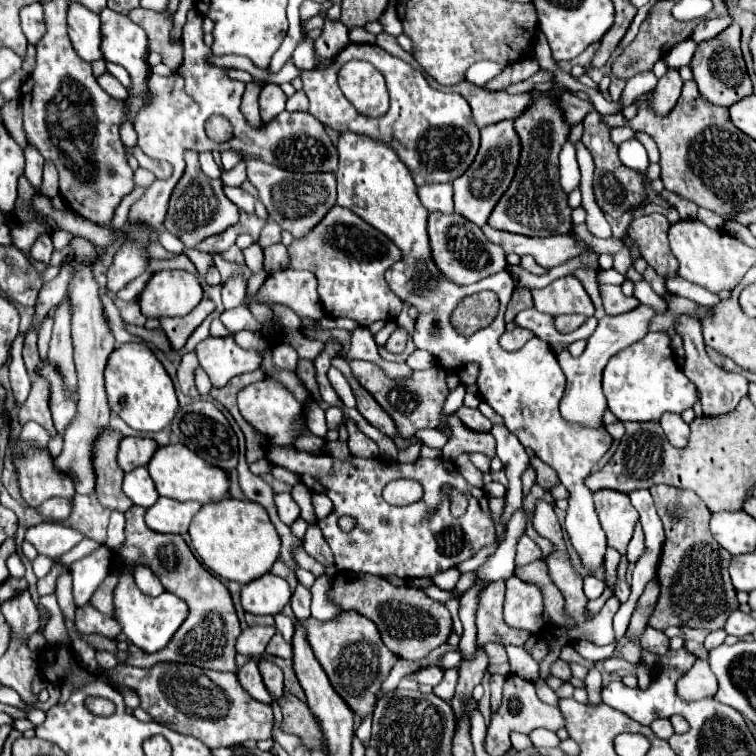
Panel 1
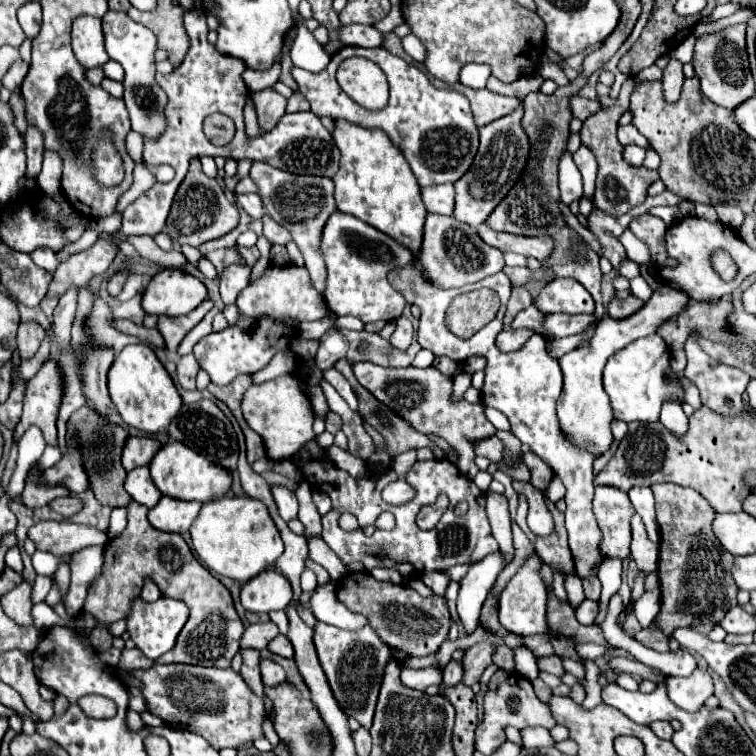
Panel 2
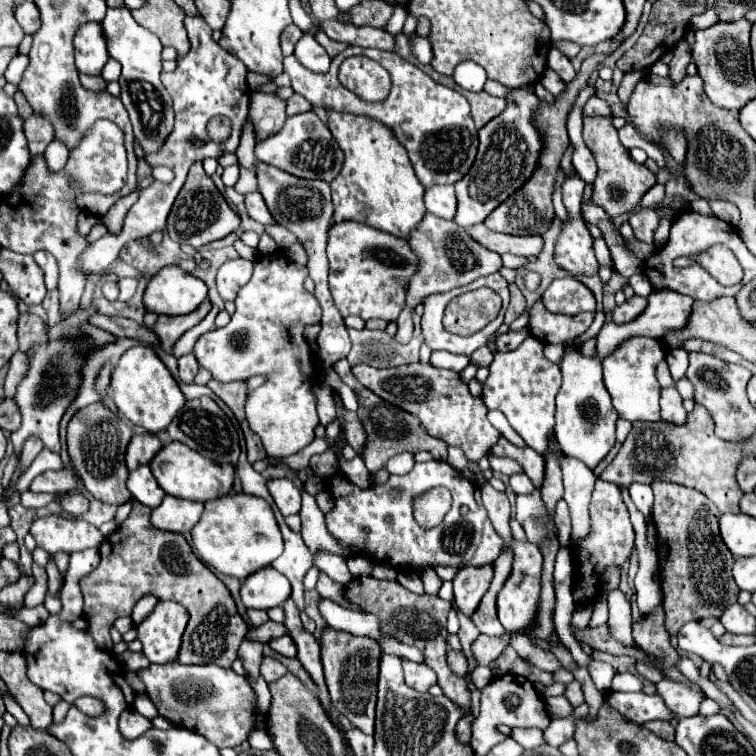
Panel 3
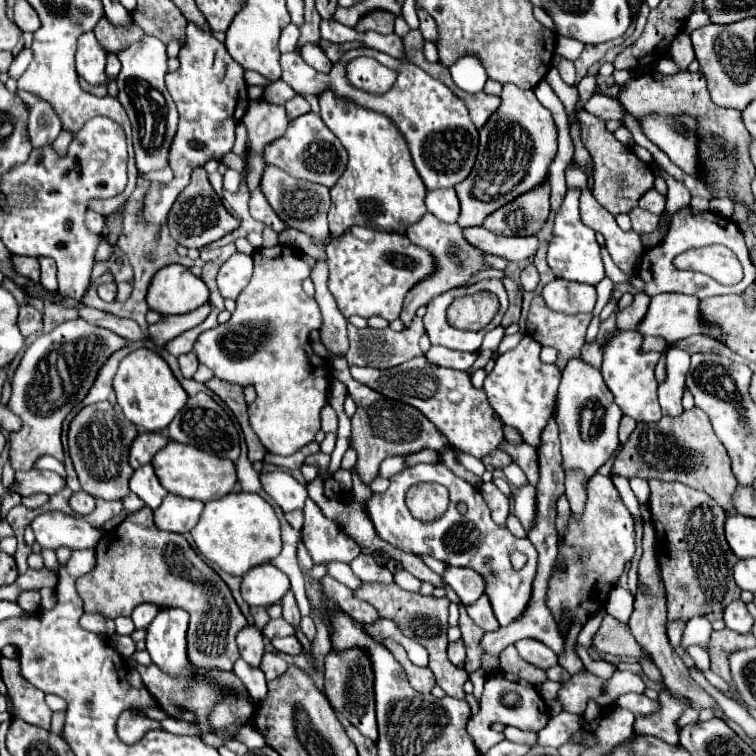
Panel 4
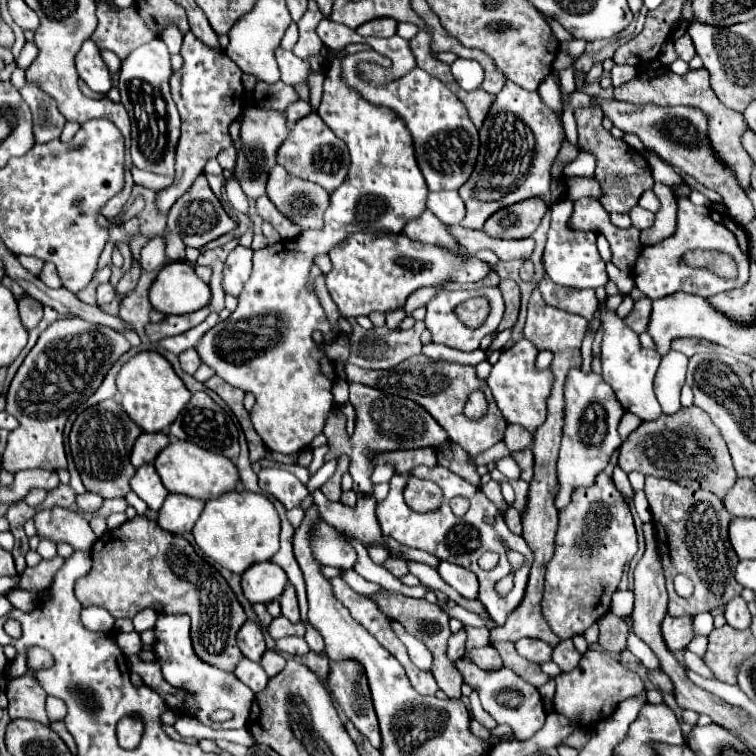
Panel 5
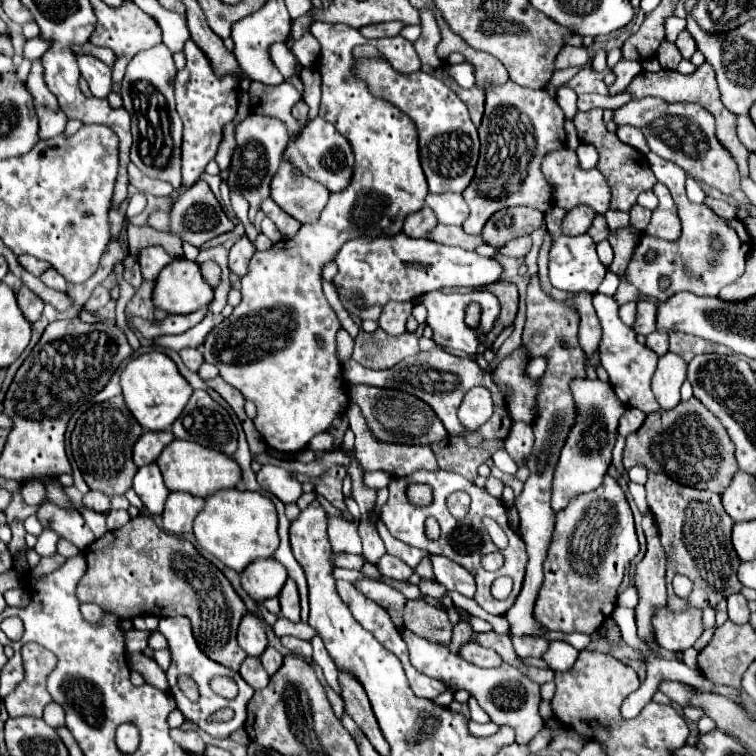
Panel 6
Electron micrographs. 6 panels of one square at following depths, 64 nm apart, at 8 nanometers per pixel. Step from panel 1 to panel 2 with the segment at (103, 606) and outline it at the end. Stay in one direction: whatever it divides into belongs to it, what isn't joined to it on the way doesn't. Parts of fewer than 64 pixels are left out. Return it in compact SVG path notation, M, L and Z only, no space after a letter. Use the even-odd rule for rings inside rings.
M130 502L128 504L128 526L124 528L122 536L116 540L108 540L106 544L106 562L100 580L96 580L90 588L90 594L84 602L84 612L96 616L97 625L90 633L90 640L98 652L109 645L108 625L116 620L124 619L130 611L130 602L138 594L148 574L162 590L164 596L182 600L190 608L192 616L192 632L180 632L180 640L176 640L178 648L172 648L164 656L156 660L148 660L138 649L124 649L118 668L125 671L148 669L152 664L196 664L196 666L216 666L216 668L230 668L234 654L240 650L238 642L244 632L244 626L234 610L232 596L228 588L216 580L190 552L188 544L180 534L168 534L152 528L146 520L148 508Z

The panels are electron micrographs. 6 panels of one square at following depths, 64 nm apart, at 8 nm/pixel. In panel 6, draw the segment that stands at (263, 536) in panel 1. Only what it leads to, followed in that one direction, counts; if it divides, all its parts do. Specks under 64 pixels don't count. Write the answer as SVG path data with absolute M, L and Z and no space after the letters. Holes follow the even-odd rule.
M220 490L206 498L204 510L194 520L194 536L198 544L216 556L224 566L242 572L250 562L270 558L278 548L278 516L274 502L260 492Z

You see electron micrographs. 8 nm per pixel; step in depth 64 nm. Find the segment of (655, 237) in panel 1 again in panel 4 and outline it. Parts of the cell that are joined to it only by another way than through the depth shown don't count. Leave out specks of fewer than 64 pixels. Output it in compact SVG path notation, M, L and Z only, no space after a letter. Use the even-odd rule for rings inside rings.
M642 208L632 210L628 216L632 220L632 230L638 232L640 236L642 234L652 234L656 230L656 226L658 226L658 220L660 220L656 214L652 214L648 210L642 210Z

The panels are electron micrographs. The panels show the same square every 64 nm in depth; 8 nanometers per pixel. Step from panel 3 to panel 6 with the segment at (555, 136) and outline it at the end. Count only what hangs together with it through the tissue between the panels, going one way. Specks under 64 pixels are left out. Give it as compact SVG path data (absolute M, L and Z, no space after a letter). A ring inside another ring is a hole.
M528 206L504 208L488 220L488 224L482 230L482 238L490 246L498 248L512 238L532 234L542 224L542 218L544 214L536 208L528 208Z

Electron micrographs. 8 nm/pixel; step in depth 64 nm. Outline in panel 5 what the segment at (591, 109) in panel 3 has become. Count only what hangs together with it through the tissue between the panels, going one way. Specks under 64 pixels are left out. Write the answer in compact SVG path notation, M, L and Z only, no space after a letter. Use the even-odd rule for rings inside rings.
M600 96L594 98L594 108L600 108L604 112L604 116L608 116L614 122L616 128L630 132L630 134L636 134L644 142L646 148L660 154L668 164L684 170L696 182L700 182L706 188L712 188L721 194L723 202L728 208L728 214L738 224L745 226L755 218L752 202L746 193L740 190L732 172L728 172L728 168L724 168L720 164L720 160L716 160L716 156L708 144L708 138L706 138L706 126L708 126L706 116L700 110L682 108L682 106L656 108L650 104L636 108L634 104L624 104L618 100L606 100Z

